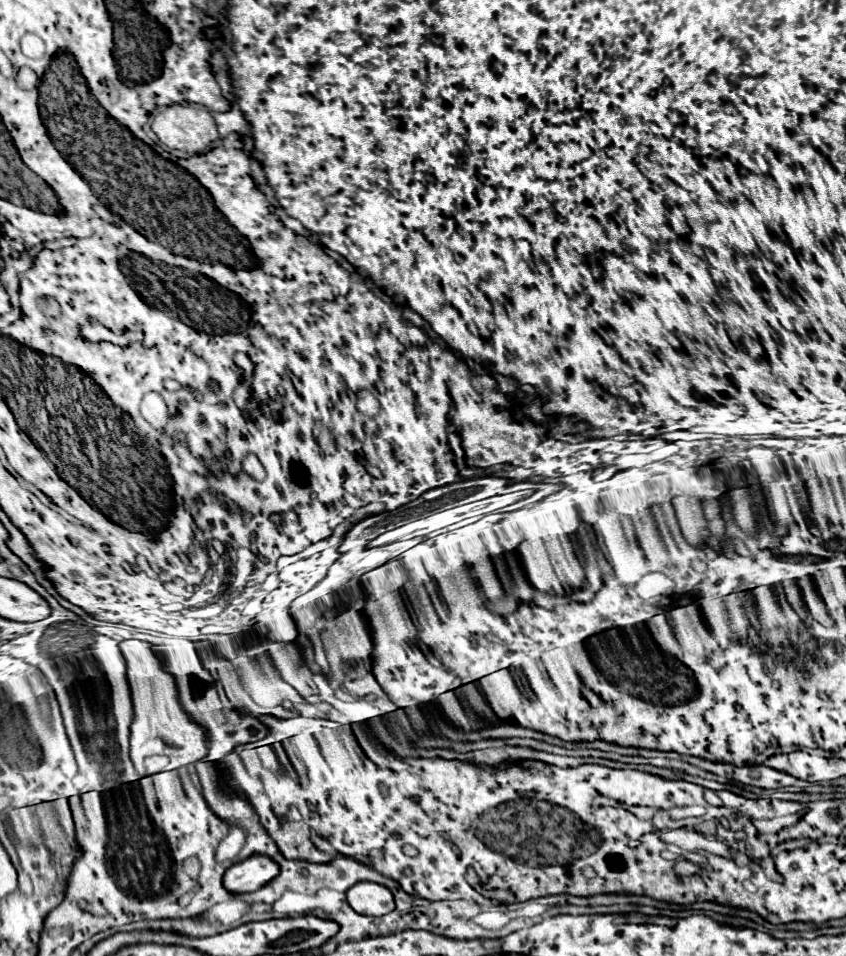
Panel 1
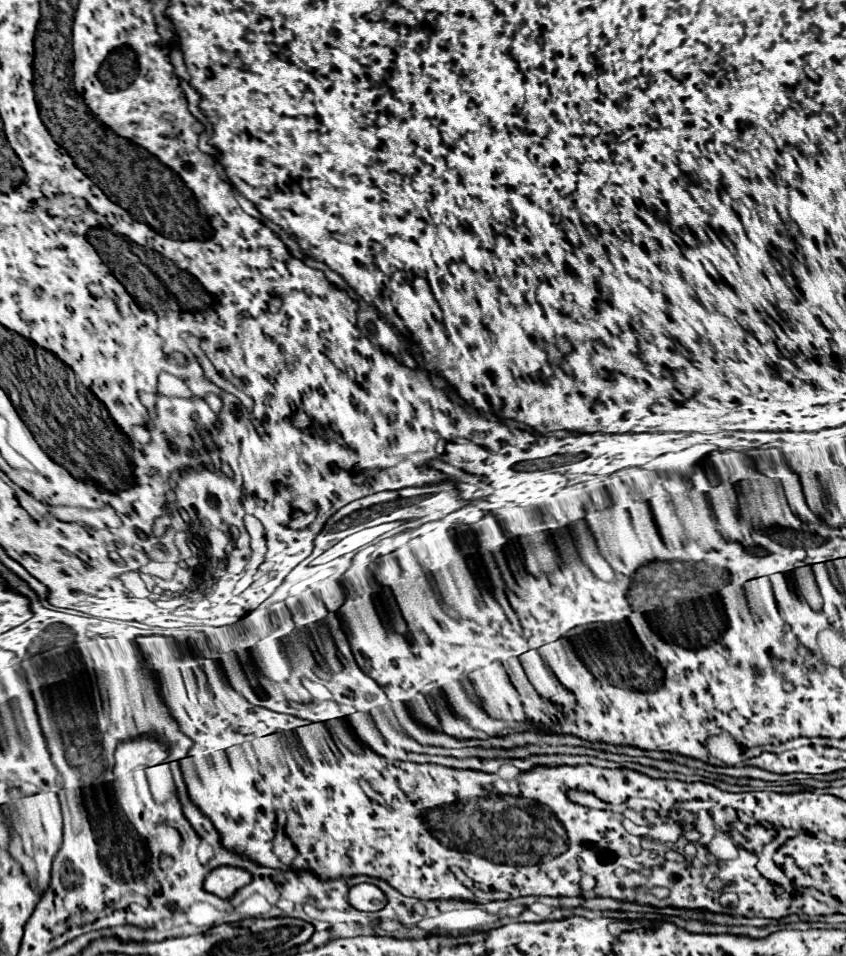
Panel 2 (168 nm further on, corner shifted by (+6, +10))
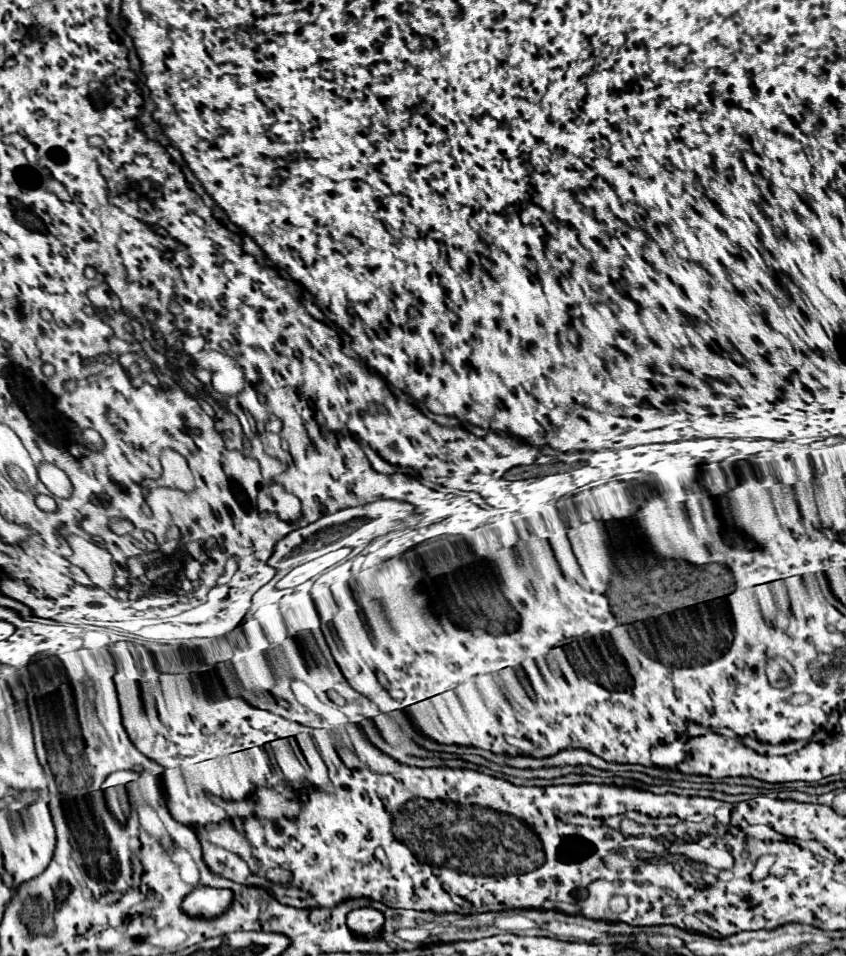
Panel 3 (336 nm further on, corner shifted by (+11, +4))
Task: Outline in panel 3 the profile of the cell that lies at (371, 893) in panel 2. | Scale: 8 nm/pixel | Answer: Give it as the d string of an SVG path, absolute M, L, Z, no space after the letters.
M360 908L360 910L352 910L348 914L346 924L348 924L350 932L354 932L356 936L360 936L364 940L376 940L382 936L384 916L382 916L382 912L378 912L374 908Z

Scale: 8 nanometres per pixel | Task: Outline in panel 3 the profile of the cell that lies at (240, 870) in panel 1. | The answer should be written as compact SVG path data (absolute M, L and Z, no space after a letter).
M198 886L192 890L184 900L182 900L182 912L194 918L218 918L228 910L232 904L232 892L230 890L220 890L220 888L208 888L208 886Z

